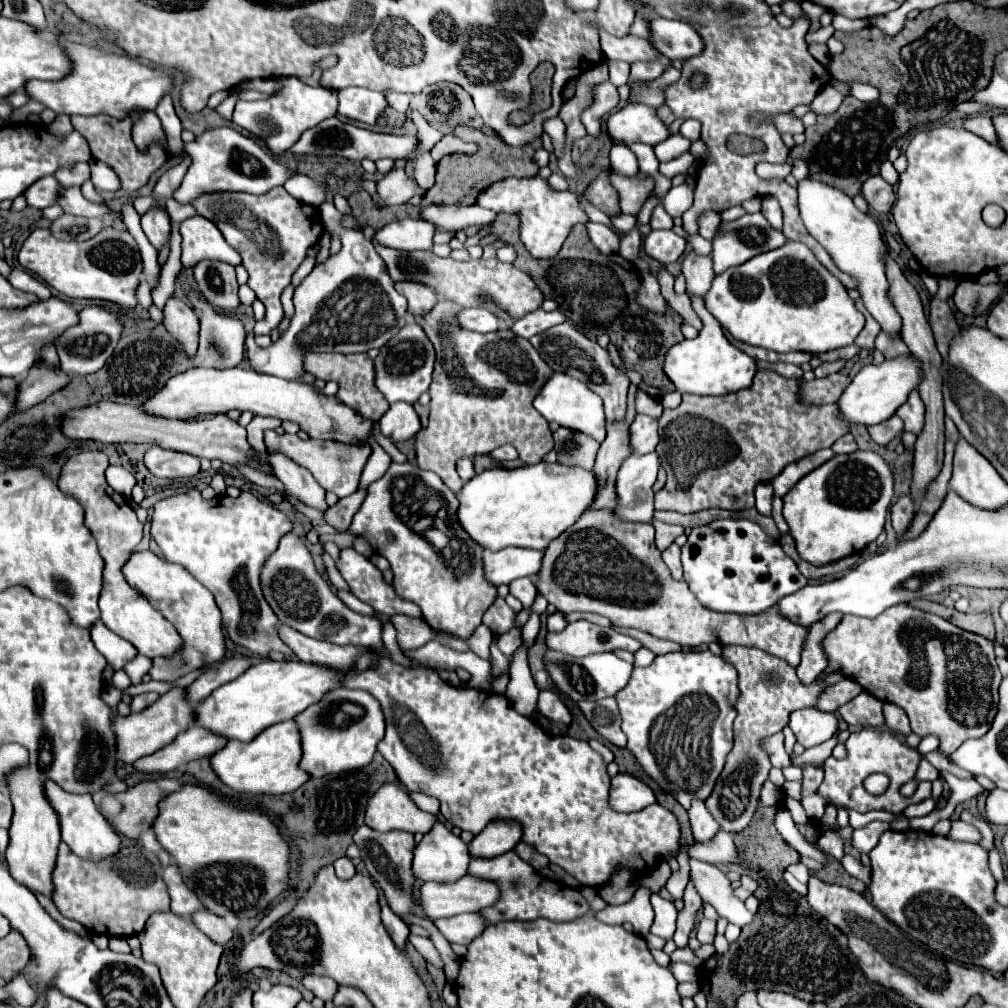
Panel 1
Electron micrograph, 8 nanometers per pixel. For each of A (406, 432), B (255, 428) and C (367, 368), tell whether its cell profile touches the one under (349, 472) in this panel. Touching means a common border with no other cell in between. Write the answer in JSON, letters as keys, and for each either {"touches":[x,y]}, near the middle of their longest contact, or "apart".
{"A":"apart","B":{"touches":[263,437]},"C":"apart"}

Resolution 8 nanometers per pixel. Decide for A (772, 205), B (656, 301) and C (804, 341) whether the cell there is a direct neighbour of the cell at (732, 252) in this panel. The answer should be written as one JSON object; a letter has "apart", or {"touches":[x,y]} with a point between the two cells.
{"A":{"touches":[769,223]},"B":"apart","C":{"touches":[751,258]}}

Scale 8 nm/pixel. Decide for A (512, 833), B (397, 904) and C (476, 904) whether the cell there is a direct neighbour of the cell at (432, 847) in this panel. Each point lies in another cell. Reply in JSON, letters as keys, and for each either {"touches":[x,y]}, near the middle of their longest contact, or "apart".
{"A":{"touches":[468,852]},"B":{"touches":[412,862]},"C":{"touches":[447,881]}}

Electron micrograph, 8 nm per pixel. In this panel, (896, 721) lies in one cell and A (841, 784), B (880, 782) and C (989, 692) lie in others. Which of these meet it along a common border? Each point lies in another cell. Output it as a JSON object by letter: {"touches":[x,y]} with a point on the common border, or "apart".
{"A":{"touches":[894,732]},"B":"apart","C":{"touches":[904,711]}}

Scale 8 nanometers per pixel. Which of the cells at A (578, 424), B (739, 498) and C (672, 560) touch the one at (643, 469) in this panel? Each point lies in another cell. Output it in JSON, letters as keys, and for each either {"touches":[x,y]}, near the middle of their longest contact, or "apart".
{"A":"apart","B":{"touches":[658,458]},"C":"apart"}

